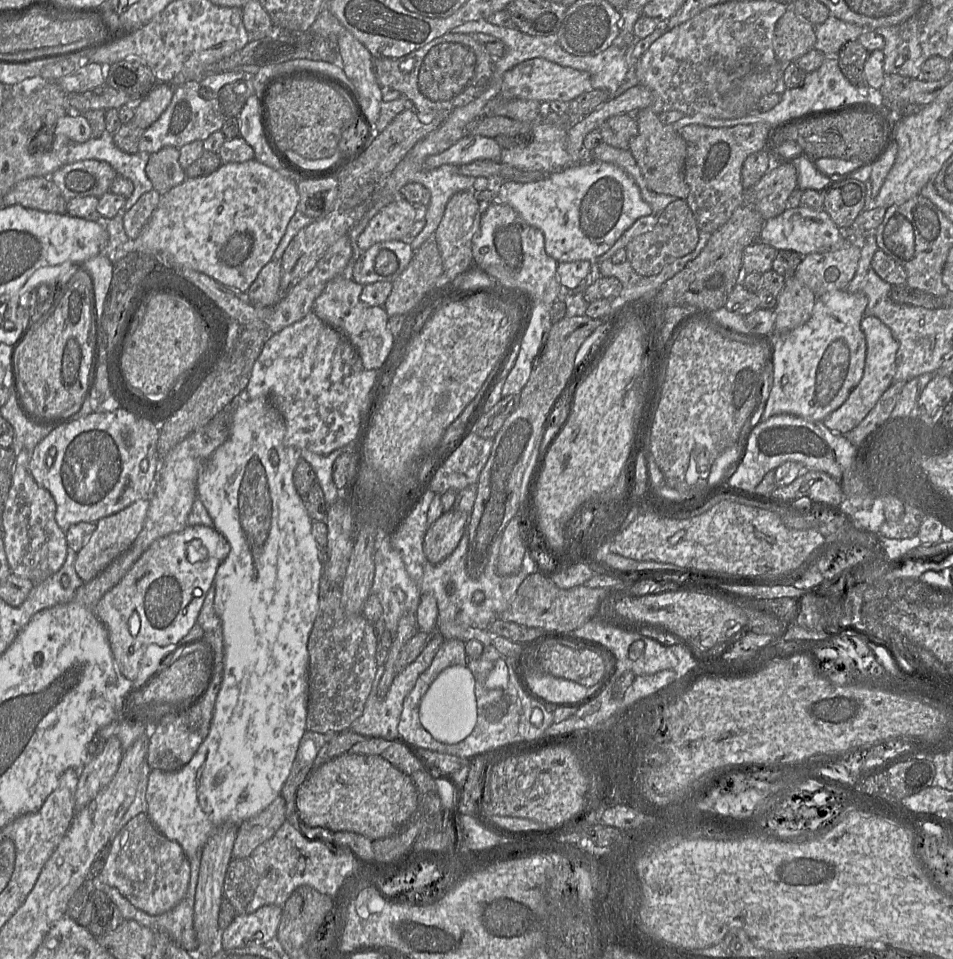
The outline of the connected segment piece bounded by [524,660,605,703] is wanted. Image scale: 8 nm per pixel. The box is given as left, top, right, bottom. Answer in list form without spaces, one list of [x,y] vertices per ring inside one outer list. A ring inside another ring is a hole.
[[[539,660],[524,666],[524,676],[529,693],[549,703],[579,703],[601,691],[605,685],[585,687],[572,680],[554,677],[541,669]]]

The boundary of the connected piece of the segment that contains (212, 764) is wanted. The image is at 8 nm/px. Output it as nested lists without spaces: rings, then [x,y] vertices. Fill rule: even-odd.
[[[246,389],[238,396],[235,397],[230,405],[234,406],[234,413],[230,427],[230,434],[223,444],[221,444],[211,455],[211,457],[201,466],[201,471],[198,475],[197,480],[197,497],[202,501],[205,508],[207,509],[213,523],[214,528],[221,533],[228,541],[230,545],[230,552],[226,559],[219,565],[215,579],[215,596],[214,596],[214,607],[217,615],[219,616],[222,624],[222,634],[223,634],[223,644],[224,644],[224,672],[223,679],[220,691],[218,693],[216,704],[214,708],[213,718],[210,725],[210,730],[201,743],[199,749],[193,756],[193,758],[183,767],[175,771],[161,771],[161,770],[151,770],[148,779],[148,787],[146,792],[146,800],[148,805],[147,815],[150,817],[153,824],[156,828],[167,838],[179,843],[183,850],[185,851],[188,859],[190,856],[196,856],[197,852],[201,852],[202,848],[213,834],[213,832],[223,825],[240,825],[243,821],[257,815],[264,809],[266,809],[277,797],[281,795],[283,786],[291,772],[294,759],[300,744],[300,741],[307,731],[306,728],[306,719],[307,719],[307,706],[308,706],[308,691],[309,691],[309,653],[308,653],[308,639],[313,628],[313,624],[318,614],[319,610],[319,586],[320,580],[323,574],[323,564],[319,559],[319,548],[315,541],[315,538],[312,534],[312,519],[309,517],[307,510],[305,508],[303,498],[298,494],[294,481],[293,473],[297,465],[298,460],[300,459],[300,451],[294,447],[287,446],[284,443],[284,437],[286,434],[286,424],[283,416],[277,410],[277,408],[272,404],[268,398],[257,398],[249,399],[246,397]]]

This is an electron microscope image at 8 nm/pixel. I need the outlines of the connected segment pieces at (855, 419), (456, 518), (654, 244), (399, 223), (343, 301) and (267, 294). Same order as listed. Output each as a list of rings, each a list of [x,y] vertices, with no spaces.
[[[864,316],[860,327],[866,338],[866,357],[862,378],[851,390],[846,401],[822,420],[823,425],[830,431],[843,435],[850,432],[867,416],[881,395],[892,384],[896,372],[896,353],[899,343],[891,330],[874,316]]]
[[[452,509],[428,527],[423,550],[430,563],[440,564],[453,553],[466,532],[468,520],[468,513]]]
[[[676,199],[663,210],[652,230],[635,237],[625,249],[634,271],[648,277],[659,274],[667,264],[691,253],[699,238],[700,230],[686,200]]]
[[[405,199],[384,206],[371,218],[358,236],[357,245],[364,252],[379,242],[406,239],[407,233],[421,214],[421,208]]]
[[[349,275],[328,282],[314,302],[313,312],[327,325],[342,333],[357,350],[367,370],[379,371],[394,346],[395,338],[388,327],[388,314],[383,306],[370,306],[360,299],[363,286]]]
[[[272,259],[261,269],[247,294],[253,303],[261,306],[274,305],[280,300],[280,280],[280,261]]]

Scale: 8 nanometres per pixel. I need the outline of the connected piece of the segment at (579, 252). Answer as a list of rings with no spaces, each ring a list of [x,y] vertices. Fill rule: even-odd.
[[[594,159],[573,163],[549,173],[536,182],[504,181],[498,188],[496,200],[511,206],[526,223],[542,231],[545,250],[558,263],[597,261],[637,219],[651,213],[650,205],[643,200],[638,186],[631,177],[613,164]]]

